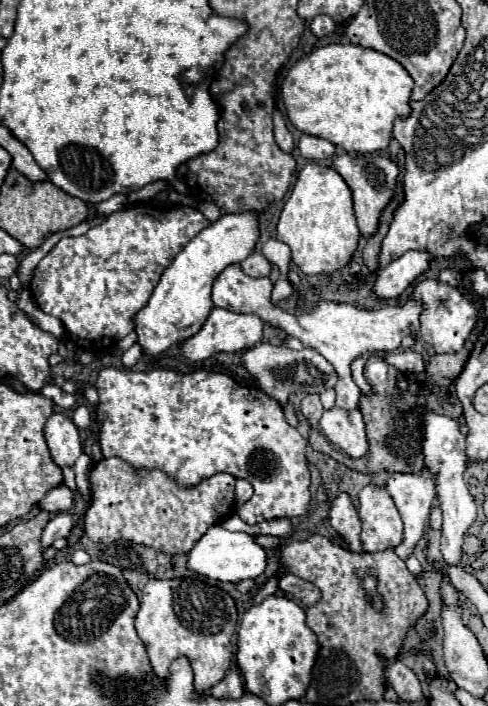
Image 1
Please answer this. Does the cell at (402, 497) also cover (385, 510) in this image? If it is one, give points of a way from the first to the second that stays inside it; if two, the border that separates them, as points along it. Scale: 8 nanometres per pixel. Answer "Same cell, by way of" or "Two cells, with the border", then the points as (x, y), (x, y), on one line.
Two cells, with the border (384, 486), (389, 492), (404, 525), (402, 543), (399, 543), (399, 546), (394, 549)

